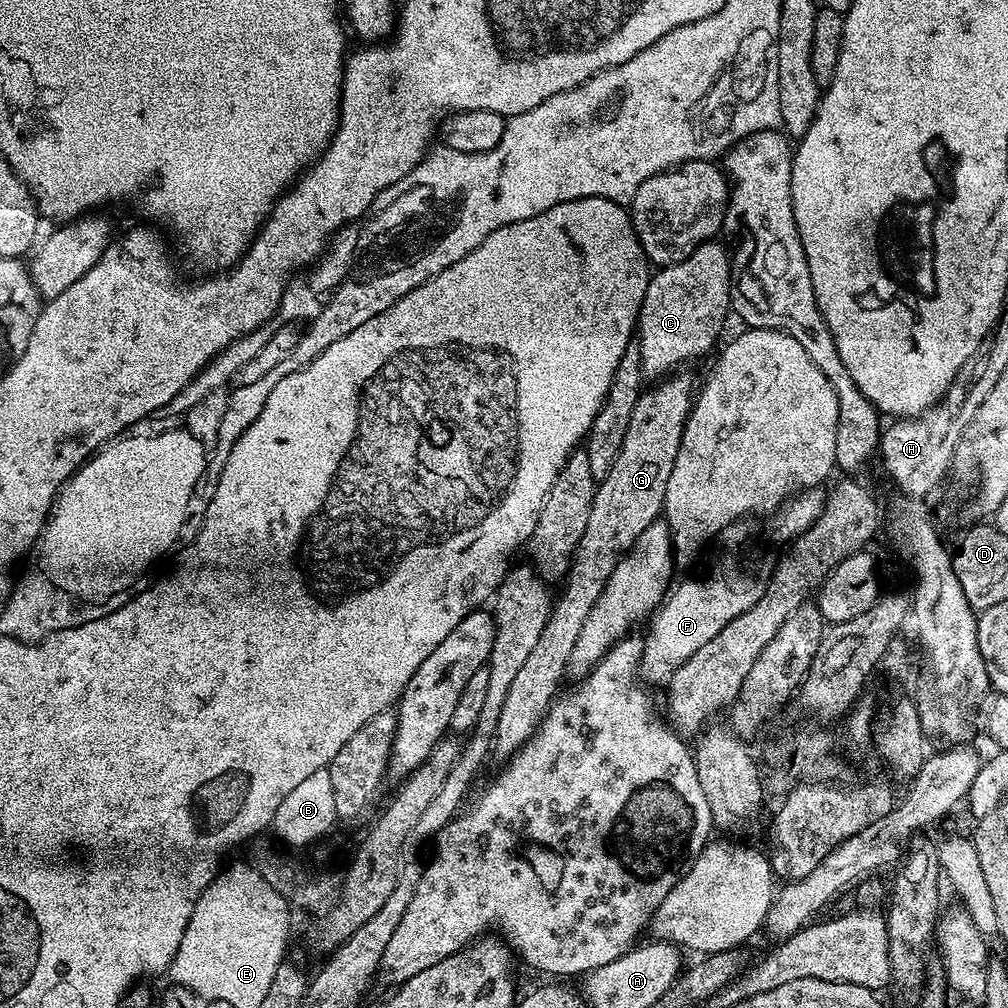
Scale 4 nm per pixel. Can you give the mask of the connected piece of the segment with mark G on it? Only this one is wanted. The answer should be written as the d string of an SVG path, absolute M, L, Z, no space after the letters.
M672 374L661 379L652 389L641 391L636 400L634 414L630 418L630 426L626 426L626 436L622 438L622 446L618 450L618 456L614 458L614 464L599 481L596 495L592 497L590 506L590 518L586 518L586 530L578 542L576 551L572 553L563 581L564 593L555 597L551 605L546 626L542 626L542 634L538 634L538 643L534 650L526 658L526 663L518 669L518 675L514 682L510 682L510 691L506 694L506 702L502 702L502 714L498 714L498 726L494 737L494 756L500 762L507 761L522 745L536 732L541 721L547 715L548 709L554 702L556 686L560 678L567 671L568 658L574 648L574 642L578 640L578 633L582 630L582 622L586 620L586 614L596 605L598 598L621 556L656 520L661 519L666 498L666 482L670 482L670 470L674 470L674 458L678 458L678 450L682 442L684 424L688 421L688 414L692 410L694 396L692 392L692 380L688 376Z

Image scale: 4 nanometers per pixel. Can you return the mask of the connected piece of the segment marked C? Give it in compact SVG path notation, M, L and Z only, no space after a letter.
M709 242L698 246L694 250L694 254L690 254L690 258L686 258L682 262L678 262L669 268L661 268L649 279L648 289L644 295L644 301L638 313L638 343L640 345L640 369L645 377L656 376L652 378L664 378L669 374L675 373L679 364L684 364L687 360L692 360L695 356L704 356L712 347L717 347L716 339L720 336L720 331L724 328L724 319L730 316L732 307L732 261L730 259L729 249L724 249L720 242Z

